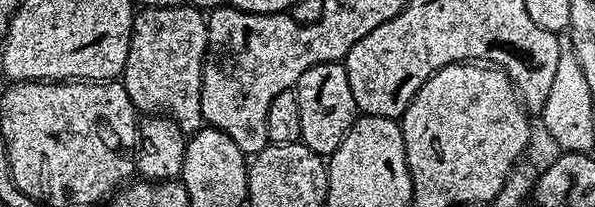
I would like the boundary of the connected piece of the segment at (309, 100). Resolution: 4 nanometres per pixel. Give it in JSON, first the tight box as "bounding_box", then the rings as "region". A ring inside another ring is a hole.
{"bounding_box":[295,62,359,156],"region":[[[341,62],[315,64],[299,76],[295,89],[299,96],[301,141],[311,148],[311,152],[322,156],[333,154],[359,117],[355,96],[351,96],[351,80],[347,80],[344,65]]]}

